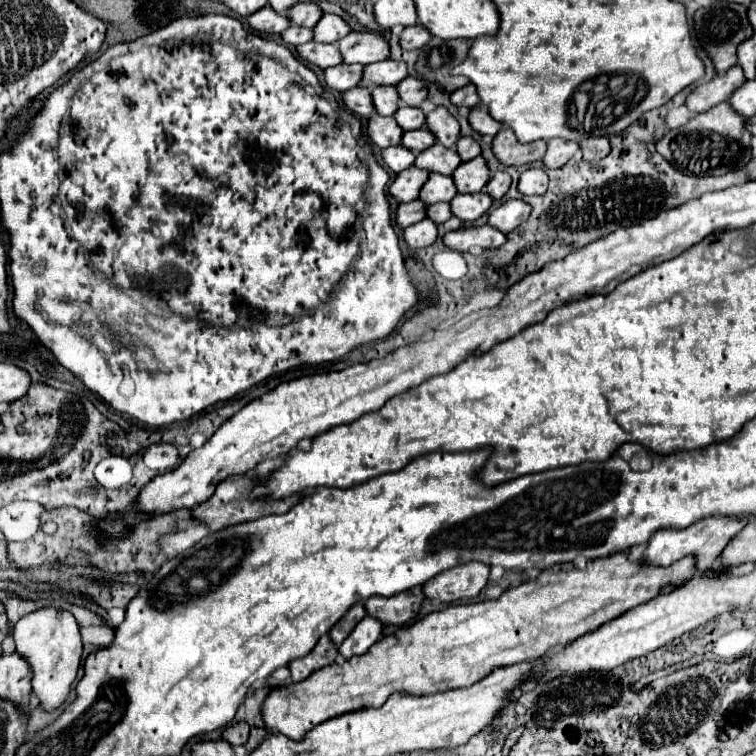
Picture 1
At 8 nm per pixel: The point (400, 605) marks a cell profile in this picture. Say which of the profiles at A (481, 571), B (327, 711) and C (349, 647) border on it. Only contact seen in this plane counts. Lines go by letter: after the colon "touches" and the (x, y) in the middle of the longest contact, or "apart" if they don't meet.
A: touches (422, 593)
B: touches (410, 623)
C: touches (376, 619)

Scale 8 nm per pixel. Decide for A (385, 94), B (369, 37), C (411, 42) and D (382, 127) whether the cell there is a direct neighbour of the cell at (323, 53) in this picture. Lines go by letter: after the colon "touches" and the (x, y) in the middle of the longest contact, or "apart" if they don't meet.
A: apart
B: touches (340, 52)
C: apart
D: apart

